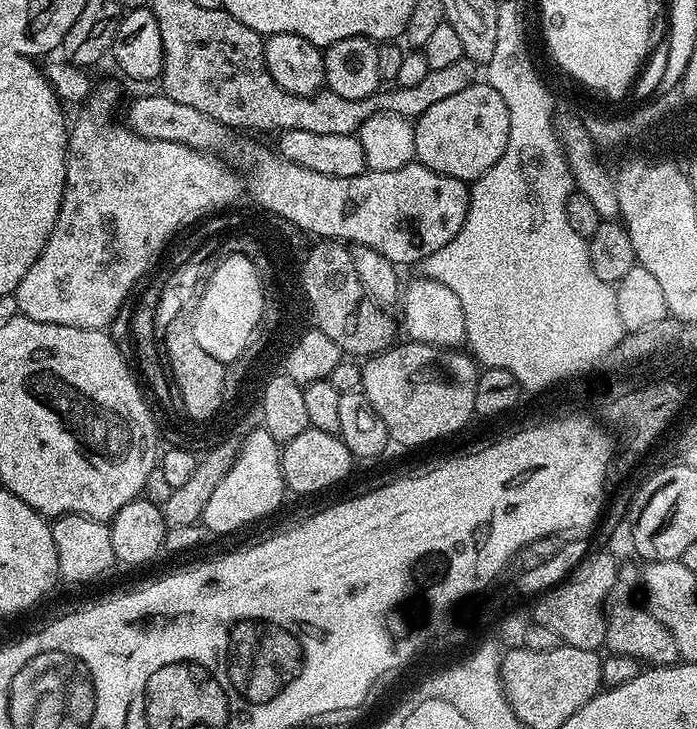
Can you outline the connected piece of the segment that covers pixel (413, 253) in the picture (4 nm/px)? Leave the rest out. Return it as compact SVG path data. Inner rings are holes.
M252 140L238 141L232 148L232 160L231 163L246 177L247 191L248 188L252 191L253 198L261 204L259 207L263 211L289 220L309 237L316 236L312 238L335 238L352 246L370 246L370 250L378 250L397 266L419 265L430 254L434 254L434 250L442 250L442 246L449 244L466 222L469 185L458 178L438 174L419 162L402 166L402 170L366 170L350 178L334 178L330 174L318 174L318 170L306 170L306 166L298 166L281 156L279 151L272 149L271 152Z

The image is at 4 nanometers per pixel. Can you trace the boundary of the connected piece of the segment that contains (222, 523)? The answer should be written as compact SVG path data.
M256 426L245 438L244 445L239 445L234 466L230 466L226 478L214 486L214 495L206 502L202 523L209 533L236 532L270 515L283 502L286 485L280 465L281 451L282 445L263 426Z

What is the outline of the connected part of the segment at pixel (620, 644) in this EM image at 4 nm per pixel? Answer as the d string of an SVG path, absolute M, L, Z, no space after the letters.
M621 563L616 569L616 581L608 595L608 603L604 610L606 621L607 651L618 656L629 656L639 660L644 666L671 666L680 660L678 642L674 642L674 634L654 618L647 607L636 605L638 589L642 584L642 572L632 564Z

